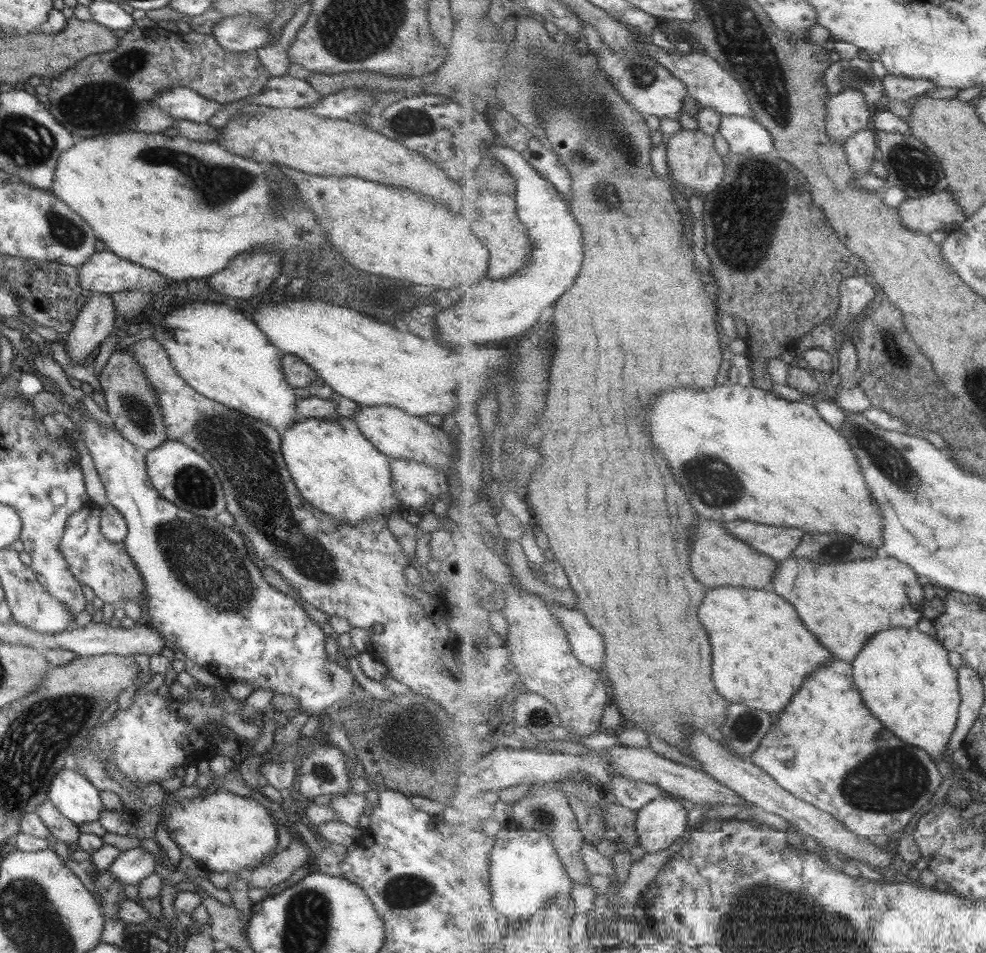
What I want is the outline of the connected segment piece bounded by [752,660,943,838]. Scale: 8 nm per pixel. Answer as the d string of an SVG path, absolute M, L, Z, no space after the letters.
M833 660L829 668L821 668L821 672L810 674L805 688L797 692L793 704L763 738L752 761L768 772L785 790L830 812L859 836L873 838L881 834L902 832L915 818L915 814L919 814L933 798L943 782L943 776L929 752L905 744L891 730L887 730L877 720L877 716L869 712L859 690L853 680L853 666L845 660Z

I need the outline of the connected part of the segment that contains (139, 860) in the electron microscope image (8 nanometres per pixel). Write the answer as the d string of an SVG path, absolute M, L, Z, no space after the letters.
M139 846L120 851L107 870L123 884L138 884L154 872L155 863L156 858Z

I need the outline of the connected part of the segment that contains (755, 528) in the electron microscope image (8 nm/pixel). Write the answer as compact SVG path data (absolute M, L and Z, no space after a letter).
M731 521L722 524L737 539L751 545L758 552L785 561L801 546L807 532L785 526L771 526L753 521Z

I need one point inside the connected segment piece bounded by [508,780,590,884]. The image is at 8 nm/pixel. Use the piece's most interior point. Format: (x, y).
(547, 809)

